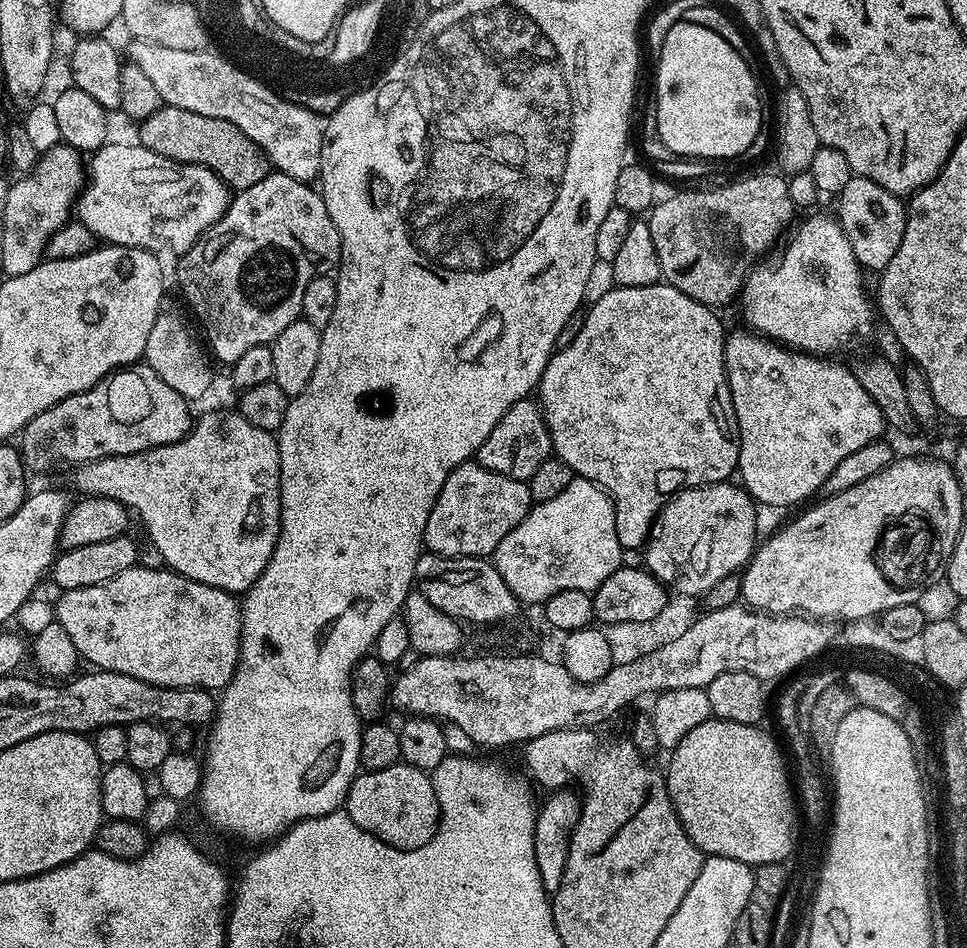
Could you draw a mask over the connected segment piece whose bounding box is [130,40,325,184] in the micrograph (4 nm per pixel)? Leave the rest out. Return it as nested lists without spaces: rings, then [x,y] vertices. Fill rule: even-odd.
[[[136,40],[133,45],[131,63],[137,64],[151,79],[161,101],[167,107],[190,110],[194,114],[206,114],[206,118],[222,118],[226,122],[234,122],[234,126],[238,126],[238,130],[242,130],[242,134],[246,134],[250,142],[254,142],[265,152],[269,165],[275,171],[284,172],[304,184],[312,184],[319,177],[325,126],[325,121],[319,115],[272,93],[268,84],[237,66],[219,51],[174,50],[170,46],[152,44],[149,40]]]

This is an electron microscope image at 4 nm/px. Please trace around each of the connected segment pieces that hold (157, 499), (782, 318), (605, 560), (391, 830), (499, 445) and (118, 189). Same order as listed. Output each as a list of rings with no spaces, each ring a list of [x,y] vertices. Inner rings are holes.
[[[238,410],[232,412],[208,412],[201,420],[197,419],[192,425],[192,431],[186,433],[178,442],[158,446],[150,450],[142,450],[138,454],[126,454],[125,456],[111,456],[105,460],[95,460],[89,464],[79,465],[72,476],[72,484],[84,496],[105,496],[114,498],[118,503],[129,510],[134,510],[140,515],[144,523],[144,532],[148,535],[150,543],[156,547],[156,552],[161,556],[163,563],[180,576],[190,578],[194,582],[202,582],[206,586],[214,586],[218,590],[226,590],[233,594],[243,594],[266,570],[266,562],[270,554],[274,554],[274,546],[278,542],[280,533],[280,455],[278,454],[278,442],[271,432],[262,430],[262,426],[253,426],[246,422]]]
[[[835,215],[808,216],[798,224],[791,229],[792,237],[791,232],[787,237],[788,245],[777,256],[769,255],[768,264],[757,263],[749,271],[738,304],[744,307],[744,320],[748,323],[745,325],[751,331],[786,348],[828,358],[836,354],[832,352],[842,351],[851,340],[873,335],[872,300],[864,289],[865,273],[858,258],[854,258],[854,250],[850,250],[850,238],[846,238],[839,219]]]
[[[574,478],[562,494],[550,498],[550,502],[541,504],[533,503],[532,509],[498,542],[496,551],[490,559],[496,565],[498,574],[502,574],[502,582],[510,586],[510,590],[516,599],[525,605],[543,605],[558,590],[582,590],[583,592],[595,592],[614,570],[622,567],[622,549],[618,542],[618,530],[616,529],[616,507],[612,504],[612,497],[592,480]]]
[[[403,762],[386,770],[361,771],[348,791],[346,811],[359,828],[404,852],[426,846],[440,825],[440,797],[433,777]]]
[[[529,398],[514,402],[506,414],[490,430],[490,438],[478,446],[474,460],[486,470],[494,470],[494,474],[506,474],[506,478],[527,481],[553,455],[552,439],[548,433],[548,427],[544,421],[544,411],[535,399]]]
[[[109,142],[91,153],[90,163],[86,168],[86,183],[74,205],[74,212],[95,234],[97,241],[117,244],[123,248],[141,248],[161,258],[179,258],[194,246],[194,242],[198,242],[204,231],[214,226],[218,218],[222,218],[229,199],[228,185],[201,164],[179,164],[170,158],[162,158],[162,154],[154,154],[154,150],[145,148],[139,142]]]

